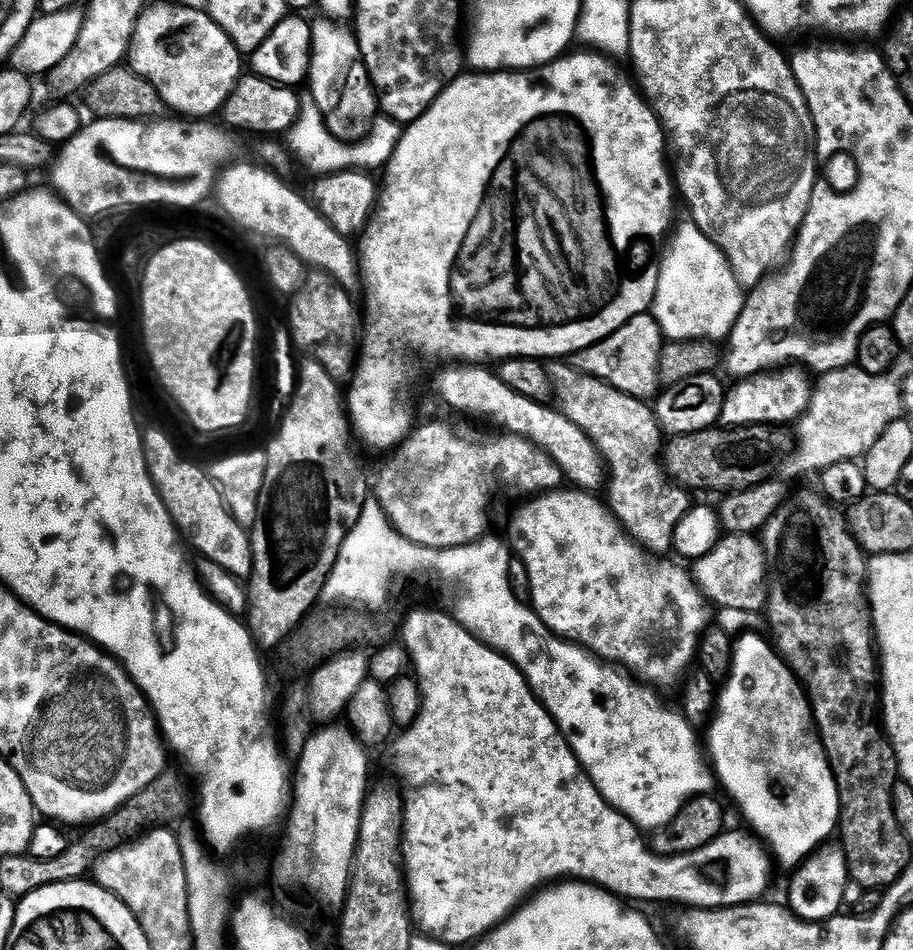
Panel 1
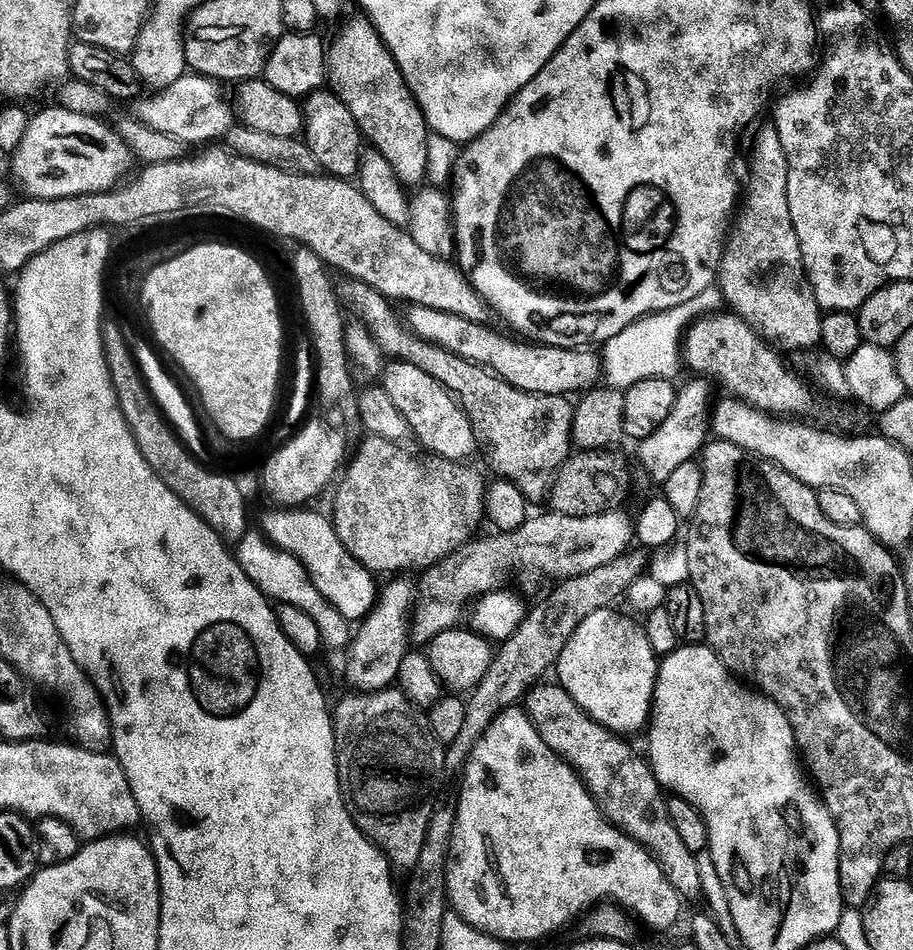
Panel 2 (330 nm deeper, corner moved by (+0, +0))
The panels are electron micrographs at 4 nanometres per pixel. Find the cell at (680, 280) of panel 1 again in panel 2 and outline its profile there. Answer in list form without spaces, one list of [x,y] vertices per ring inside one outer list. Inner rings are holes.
[[[713,286],[682,306],[658,312],[654,316],[645,316],[626,326],[622,334],[603,345],[602,372],[607,383],[616,389],[627,390],[650,378],[675,381],[680,372],[680,364],[682,368],[682,345],[685,343],[686,333],[701,318],[719,313],[723,304],[724,295],[719,287]]]

